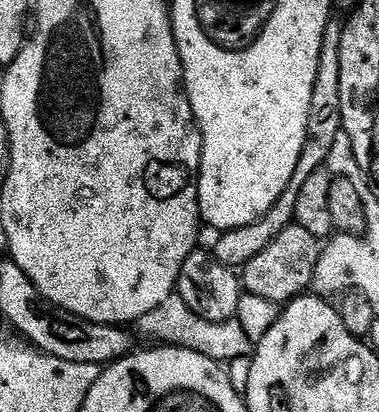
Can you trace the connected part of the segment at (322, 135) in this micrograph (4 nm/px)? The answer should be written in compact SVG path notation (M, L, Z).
M332 18L325 26L325 38L321 42L321 58L317 62L317 82L313 86L313 102L309 106L309 126L307 127L307 145L303 148L301 158L297 162L297 170L281 198L260 220L249 226L234 228L222 233L219 241L213 245L215 257L225 266L242 270L281 230L295 223L297 210L297 194L301 194L301 186L305 186L305 178L313 174L313 170L324 167L331 159L333 142L337 142L337 134L343 131L343 115L341 114L341 38L343 37L344 21Z

